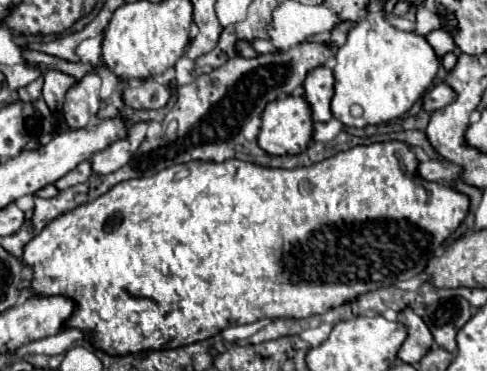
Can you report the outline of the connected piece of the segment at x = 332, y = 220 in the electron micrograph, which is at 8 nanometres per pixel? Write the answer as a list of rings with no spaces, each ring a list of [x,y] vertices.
[[[385,141],[371,145],[357,145],[347,151],[341,151],[321,163],[311,167],[297,169],[273,169],[261,167],[249,161],[227,159],[221,163],[213,161],[189,161],[175,167],[167,167],[151,177],[129,179],[115,185],[107,195],[79,205],[75,211],[53,219],[37,237],[33,237],[23,253],[23,259],[29,267],[35,269],[35,277],[29,287],[35,295],[65,295],[75,301],[75,311],[67,321],[67,327],[83,329],[91,335],[95,347],[107,351],[109,355],[127,355],[149,349],[175,349],[181,345],[205,341],[219,335],[231,325],[255,323],[255,319],[303,319],[317,313],[327,313],[333,307],[339,307],[347,301],[355,301],[359,295],[391,287],[397,281],[407,281],[425,271],[427,261],[433,257],[433,251],[441,247],[447,237],[459,229],[461,221],[469,213],[469,197],[455,191],[449,185],[439,185],[425,181],[417,173],[419,159],[413,153],[413,147],[403,141]]]

